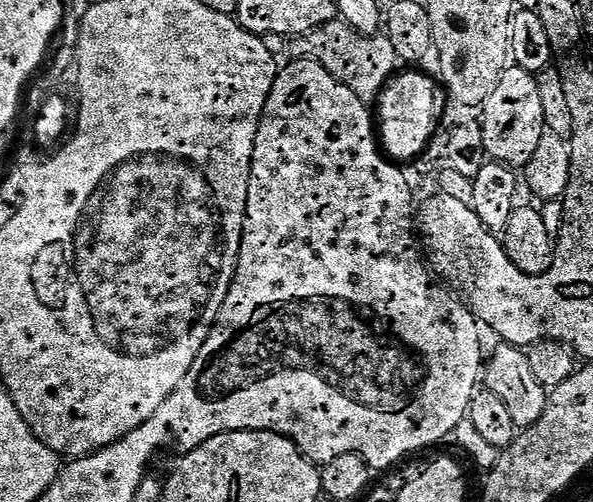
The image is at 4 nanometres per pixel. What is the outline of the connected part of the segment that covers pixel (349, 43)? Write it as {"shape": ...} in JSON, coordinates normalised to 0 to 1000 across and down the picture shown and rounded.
{"shape":[[[577,42],[550,46],[519,70],[492,76],[487,110],[492,120],[526,118],[528,124],[540,125],[563,157],[595,177],[595,185],[602,185],[602,193],[614,201],[637,199],[646,175],[668,147],[666,131],[675,131],[676,125],[651,68],[610,70]]]}

